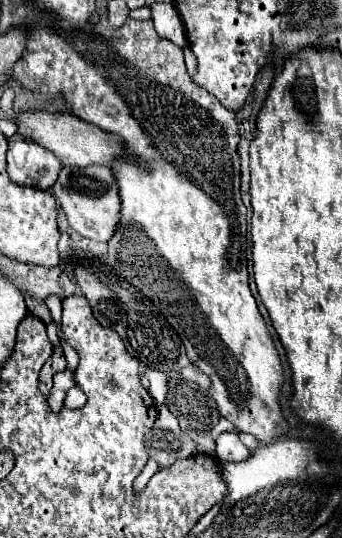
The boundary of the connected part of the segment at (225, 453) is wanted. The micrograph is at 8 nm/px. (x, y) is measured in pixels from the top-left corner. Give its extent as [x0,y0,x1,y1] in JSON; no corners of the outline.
[215,432,251,462]

